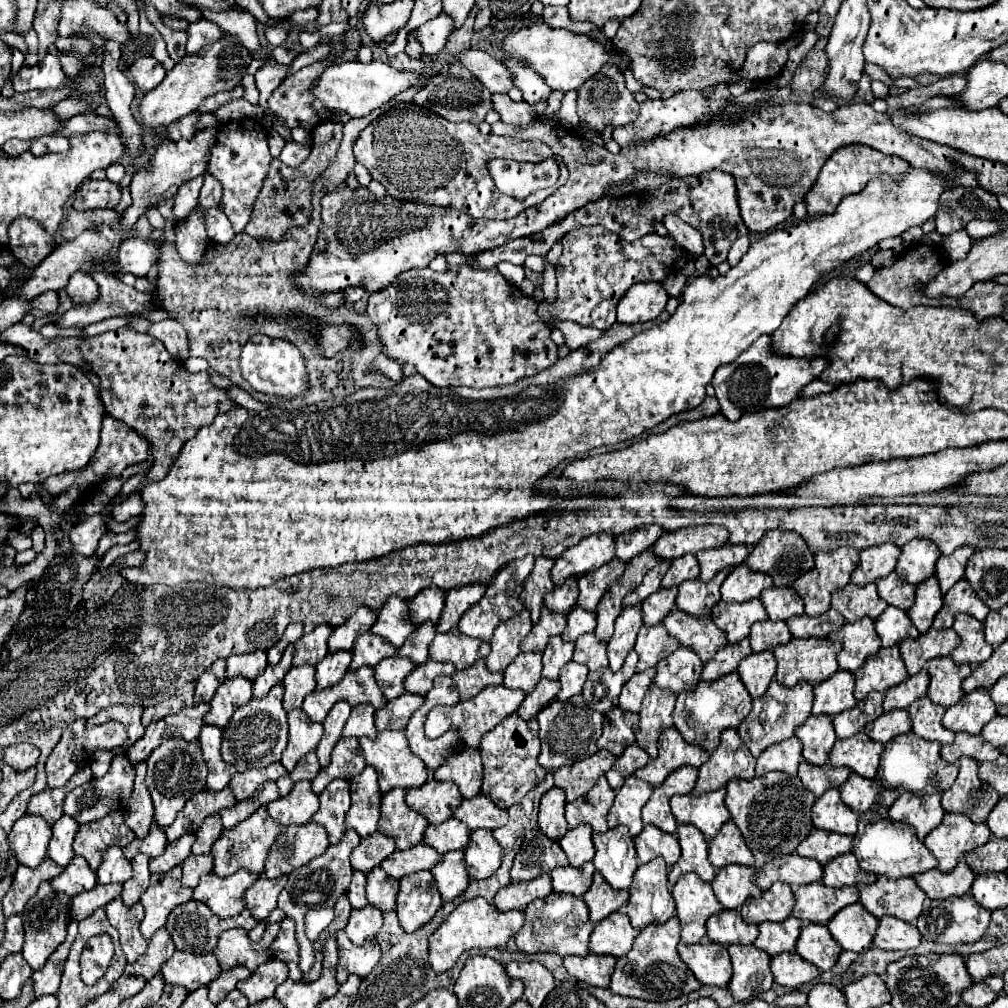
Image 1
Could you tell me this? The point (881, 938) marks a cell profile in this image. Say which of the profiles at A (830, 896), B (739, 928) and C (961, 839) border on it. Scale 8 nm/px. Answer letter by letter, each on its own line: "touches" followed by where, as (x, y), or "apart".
A: apart
B: apart
C: apart

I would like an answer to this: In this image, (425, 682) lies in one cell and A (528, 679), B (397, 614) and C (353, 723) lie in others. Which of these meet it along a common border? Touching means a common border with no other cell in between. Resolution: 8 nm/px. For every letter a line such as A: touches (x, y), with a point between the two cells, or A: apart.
A: apart
B: apart
C: apart

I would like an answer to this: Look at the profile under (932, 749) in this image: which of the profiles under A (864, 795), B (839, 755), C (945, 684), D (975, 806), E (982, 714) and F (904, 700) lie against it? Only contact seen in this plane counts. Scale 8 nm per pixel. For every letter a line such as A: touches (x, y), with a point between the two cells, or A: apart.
A: touches (886, 786)
B: touches (879, 760)
C: apart
D: touches (955, 779)
E: apart
F: apart

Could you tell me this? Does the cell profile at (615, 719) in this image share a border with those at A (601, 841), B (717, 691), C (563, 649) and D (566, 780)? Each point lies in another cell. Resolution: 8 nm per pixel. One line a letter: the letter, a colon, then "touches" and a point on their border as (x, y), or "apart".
A: apart
B: apart
C: apart
D: touches (608, 751)

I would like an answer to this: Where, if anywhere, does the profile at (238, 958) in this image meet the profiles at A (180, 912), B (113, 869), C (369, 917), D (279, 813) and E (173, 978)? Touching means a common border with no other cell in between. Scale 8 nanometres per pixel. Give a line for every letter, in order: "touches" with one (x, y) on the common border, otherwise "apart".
A: touches (217, 942)
B: apart
C: apart
D: apart
E: touches (217, 961)

